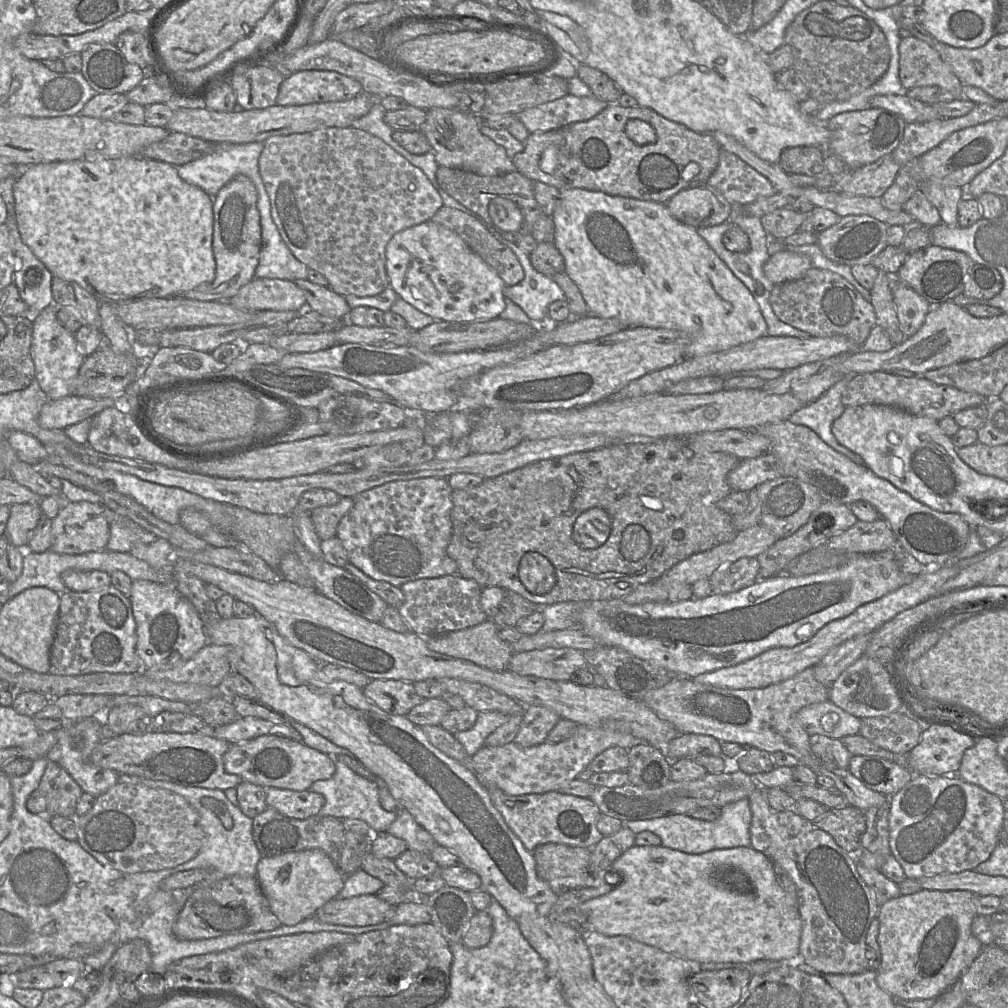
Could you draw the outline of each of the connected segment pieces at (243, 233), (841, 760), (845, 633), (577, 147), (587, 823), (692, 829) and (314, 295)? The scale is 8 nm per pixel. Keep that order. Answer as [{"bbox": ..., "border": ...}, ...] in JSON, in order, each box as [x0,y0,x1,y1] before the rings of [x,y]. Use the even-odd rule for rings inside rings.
[{"bbox":[180,175,262,302],"border":[[[244,175],[228,182],[213,198],[213,242],[216,275],[212,282],[203,283],[180,297],[205,302],[228,302],[241,287],[255,278],[262,245],[258,193],[254,183]]]},{"bbox":[809,734,853,770],"border":[[[814,734],[809,737],[809,743],[825,768],[829,770],[848,769],[853,755],[846,749],[841,739]]]},{"bbox":[691,563,958,689],"border":[[[953,563],[926,568],[907,584],[879,599],[861,605],[844,618],[827,623],[805,643],[789,648],[772,648],[737,665],[705,672],[691,679],[700,684],[730,689],[765,688],[785,681],[809,667],[816,666],[833,647],[857,636],[871,635],[900,612],[938,595],[942,585],[957,574],[958,567]]]},{"bbox":[512,104,720,204],"border":[[[609,104],[602,112],[600,112],[595,117],[589,120],[573,123],[551,131],[530,133],[527,140],[525,141],[524,150],[516,154],[512,158],[512,161],[516,167],[516,171],[521,173],[525,177],[529,178],[534,182],[543,182],[548,185],[554,186],[558,189],[582,188],[591,191],[604,192],[606,194],[613,195],[613,196],[622,196],[627,198],[634,198],[639,200],[653,201],[653,202],[666,204],[675,194],[677,194],[681,190],[684,190],[693,185],[705,184],[710,178],[711,174],[718,167],[719,155],[720,155],[720,145],[711,134],[704,134],[704,133],[698,133],[692,131],[689,128],[687,128],[685,125],[671,121],[650,108],[640,107],[640,106],[623,107],[618,104]],[[630,119],[639,119],[651,124],[655,129],[657,135],[656,141],[652,144],[647,144],[647,145],[638,145],[634,143],[626,134],[626,123]],[[690,162],[697,163],[700,167],[700,171],[691,180],[686,181],[683,179],[682,176],[683,170],[684,167]]]},{"bbox":[487,788,604,852],"border":[[[497,788],[487,789],[495,809],[530,852],[546,843],[592,849],[604,837],[596,826],[601,812],[590,798],[562,794],[559,791],[511,796]]]},{"bbox":[623,799,752,854],"border":[[[741,799],[721,808],[720,816],[714,821],[695,819],[688,814],[675,814],[638,821],[624,821],[623,826],[635,834],[650,831],[661,839],[661,845],[689,854],[701,854],[714,849],[751,846],[750,825],[752,813],[748,799]]]},{"bbox":[293,279,351,321],"border":[[[297,279],[293,282],[303,291],[307,308],[324,316],[347,321],[351,308],[344,296],[337,294],[330,287],[314,284],[308,279]]]}]

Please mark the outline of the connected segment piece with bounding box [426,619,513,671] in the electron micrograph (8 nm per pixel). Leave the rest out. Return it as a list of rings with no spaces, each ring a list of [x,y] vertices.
[[[490,619],[463,630],[426,637],[426,643],[434,652],[496,671],[507,670],[513,655],[510,644],[498,636],[497,626]]]

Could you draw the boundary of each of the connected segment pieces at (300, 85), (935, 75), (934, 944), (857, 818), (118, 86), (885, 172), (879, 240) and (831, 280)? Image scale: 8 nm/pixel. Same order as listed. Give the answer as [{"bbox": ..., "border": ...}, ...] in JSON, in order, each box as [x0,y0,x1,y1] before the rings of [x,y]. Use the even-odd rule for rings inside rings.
[{"bbox":[276,70,363,106],"border":[[[304,70],[285,76],[276,104],[295,106],[345,101],[363,92],[359,81],[335,71]]]},{"bbox":[898,36,963,99],"border":[[[913,36],[903,37],[898,52],[899,78],[904,90],[938,86],[956,99],[963,98],[962,83],[928,43]]]},{"bbox":[876,890,983,1000],"border":[[[927,890],[900,895],[879,906],[877,942],[881,963],[876,983],[905,1000],[935,999],[949,989],[976,959],[983,945],[972,934],[975,897],[966,890]]]},{"bbox":[813,805,866,854],"border":[[[850,805],[828,809],[813,821],[813,824],[830,834],[835,842],[849,854],[857,852],[860,839],[866,830],[864,812]]]},{"bbox":[81,44,146,94],"border":[[[89,44],[81,57],[81,73],[98,94],[126,94],[146,76],[146,71],[129,63],[115,44]]]},{"bbox":[832,154,900,198],"border":[[[887,154],[871,164],[847,169],[832,187],[853,195],[881,198],[900,169],[892,154]]]},{"bbox":[817,215,888,265],"border":[[[849,215],[841,217],[833,226],[817,236],[817,244],[823,254],[831,261],[847,265],[865,265],[887,246],[888,225],[868,215]]]},{"bbox":[769,268,876,349],"border":[[[810,268],[801,278],[773,286],[769,301],[775,315],[784,323],[810,336],[846,336],[861,349],[876,325],[873,305],[853,285],[830,270]]]}]

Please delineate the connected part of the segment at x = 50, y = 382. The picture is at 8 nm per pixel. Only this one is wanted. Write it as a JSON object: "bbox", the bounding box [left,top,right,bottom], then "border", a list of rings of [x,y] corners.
{"bbox":[31,302,85,400],"border":[[[54,302],[42,310],[33,321],[31,354],[35,364],[35,378],[49,400],[70,396],[70,386],[85,360],[76,337],[66,330],[57,319],[59,306]]]}

